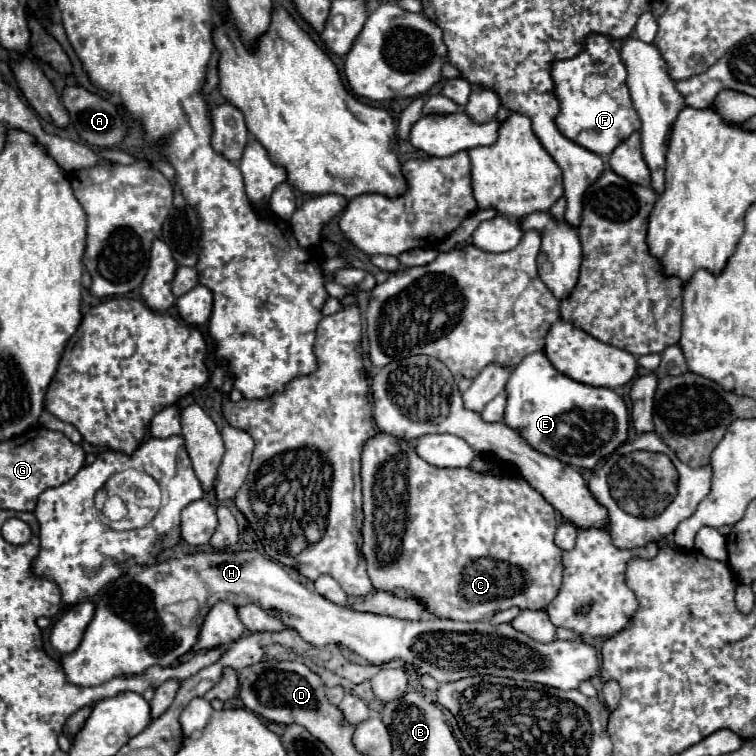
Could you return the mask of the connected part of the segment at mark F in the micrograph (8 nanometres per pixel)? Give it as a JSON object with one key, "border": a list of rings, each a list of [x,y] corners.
{"border":[[[590,33],[582,51],[572,59],[552,61],[554,93],[560,101],[556,127],[564,137],[596,155],[610,155],[624,137],[640,129],[640,119],[632,107],[626,87],[626,67],[614,43],[600,33]]]}

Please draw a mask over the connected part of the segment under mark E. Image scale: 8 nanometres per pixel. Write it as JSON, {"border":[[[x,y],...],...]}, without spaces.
{"border":[[[542,351],[524,357],[524,361],[520,361],[520,365],[516,365],[510,371],[510,379],[506,383],[504,393],[506,393],[504,423],[510,429],[518,431],[520,437],[528,445],[532,445],[532,449],[548,457],[556,457],[558,461],[564,461],[566,465],[594,469],[602,459],[614,453],[616,447],[620,447],[628,437],[628,411],[622,397],[618,397],[612,389],[590,387],[558,373]]]}

